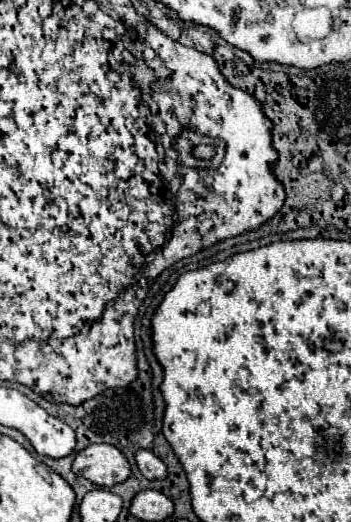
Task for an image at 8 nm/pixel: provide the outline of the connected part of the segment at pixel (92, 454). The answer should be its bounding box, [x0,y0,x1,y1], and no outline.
[73,445,131,487]

